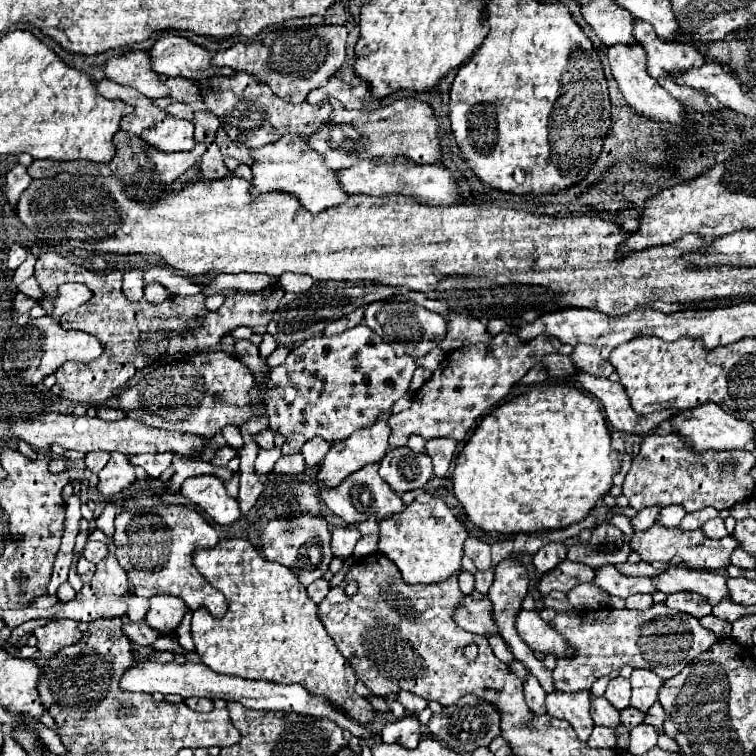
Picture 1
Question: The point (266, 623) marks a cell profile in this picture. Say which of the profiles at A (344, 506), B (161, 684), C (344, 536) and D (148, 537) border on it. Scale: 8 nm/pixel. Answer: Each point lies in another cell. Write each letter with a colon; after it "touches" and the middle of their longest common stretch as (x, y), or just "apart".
A: apart
B: touches (288, 683)
C: apart
D: touches (210, 584)

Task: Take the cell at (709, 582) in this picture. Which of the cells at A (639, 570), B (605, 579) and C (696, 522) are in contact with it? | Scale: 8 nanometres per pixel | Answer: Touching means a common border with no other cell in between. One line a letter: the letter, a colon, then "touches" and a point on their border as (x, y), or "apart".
A: touches (656, 574)
B: touches (653, 584)
C: apart

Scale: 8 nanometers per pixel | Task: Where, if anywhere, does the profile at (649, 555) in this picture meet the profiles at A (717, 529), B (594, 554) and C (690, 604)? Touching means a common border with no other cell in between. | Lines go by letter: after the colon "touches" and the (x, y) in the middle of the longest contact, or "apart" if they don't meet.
A: touches (711, 538)
B: touches (629, 544)
C: apart

